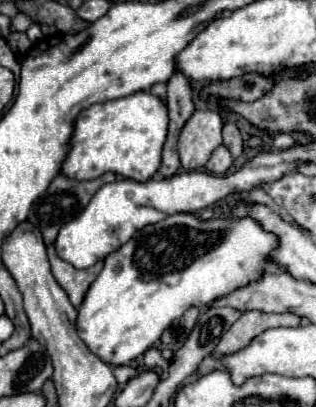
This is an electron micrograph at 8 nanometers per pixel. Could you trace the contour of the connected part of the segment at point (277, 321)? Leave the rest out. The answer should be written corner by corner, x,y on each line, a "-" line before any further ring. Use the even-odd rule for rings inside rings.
245,311
231,329
221,337
213,355
227,355
243,349
259,333
273,327
297,327
299,317
293,313
263,313
263,311

